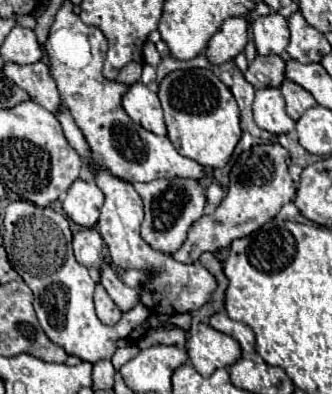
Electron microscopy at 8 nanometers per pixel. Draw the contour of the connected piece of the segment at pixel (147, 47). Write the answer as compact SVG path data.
M150 40L144 44L144 62L150 64L150 66L158 66L160 64L160 54L158 54L154 42L150 42Z

